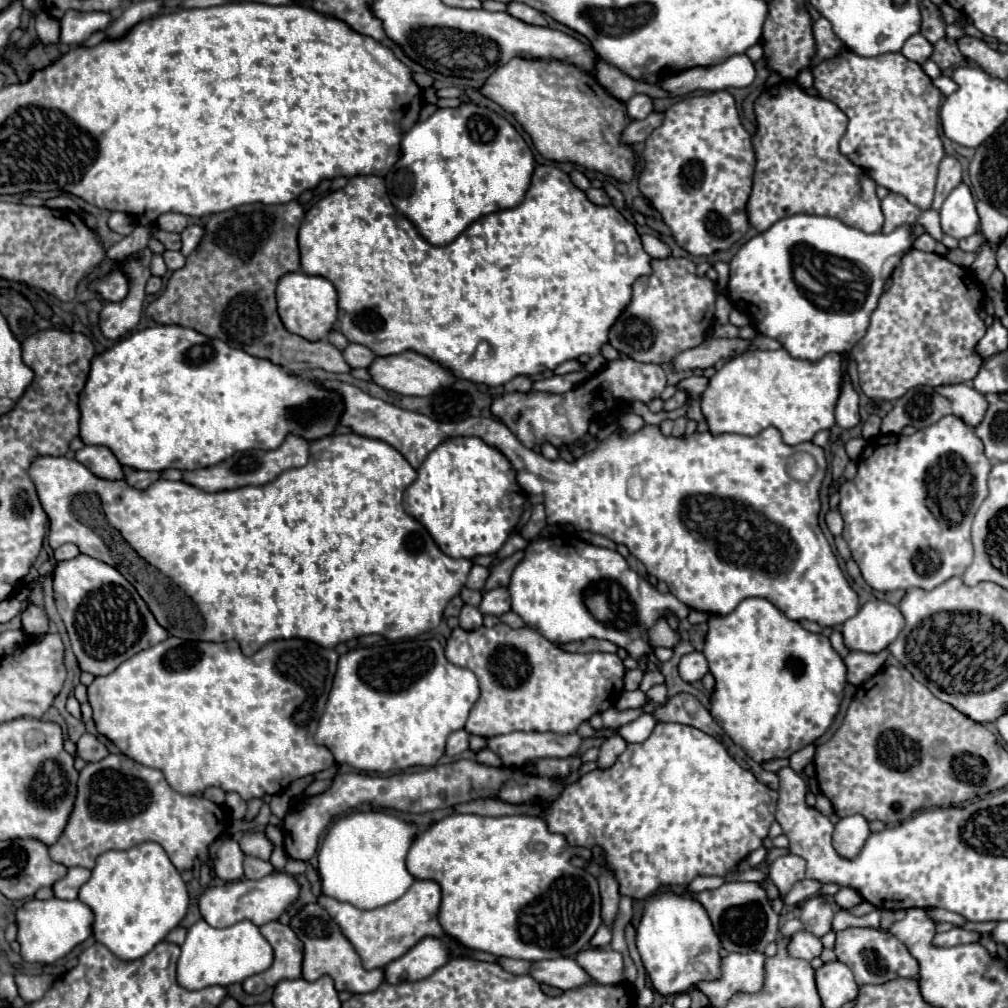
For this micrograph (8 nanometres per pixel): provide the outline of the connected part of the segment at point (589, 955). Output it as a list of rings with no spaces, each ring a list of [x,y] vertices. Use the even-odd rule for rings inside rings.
[[[585,949],[575,957],[577,963],[585,971],[589,971],[589,977],[597,983],[615,985],[623,981],[623,957],[621,953],[613,949]]]

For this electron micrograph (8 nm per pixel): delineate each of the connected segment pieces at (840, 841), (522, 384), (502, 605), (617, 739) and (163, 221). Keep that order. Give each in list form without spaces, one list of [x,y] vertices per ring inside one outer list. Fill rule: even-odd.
[[[851,815],[851,817],[839,819],[839,823],[835,825],[833,847],[841,857],[853,859],[861,851],[869,835],[871,831],[869,831],[867,821],[861,815]]]
[[[515,377],[515,379],[511,379],[509,383],[505,383],[503,385],[503,389],[507,391],[507,393],[513,393],[513,391],[529,391],[531,389],[531,379],[529,377]]]
[[[497,587],[493,591],[487,591],[483,593],[483,601],[479,605],[479,611],[483,615],[495,615],[495,617],[501,617],[503,613],[507,613],[511,607],[509,607],[509,591],[503,589],[503,587]]]
[[[611,735],[607,737],[601,747],[599,747],[599,759],[597,759],[597,769],[605,769],[605,767],[611,767],[617,757],[621,755],[621,751],[625,751],[627,743],[621,735]]]
[[[163,213],[163,215],[157,219],[157,225],[159,225],[163,231],[181,233],[181,231],[187,227],[187,217],[185,217],[185,215],[179,215],[179,213]]]

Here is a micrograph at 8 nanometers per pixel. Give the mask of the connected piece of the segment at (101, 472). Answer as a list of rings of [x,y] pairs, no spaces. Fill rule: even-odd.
[[[85,445],[83,449],[77,451],[75,459],[79,463],[83,463],[85,467],[89,467],[89,471],[93,471],[93,475],[101,477],[101,479],[109,479],[109,481],[117,481],[125,477],[123,465],[117,461],[117,457],[111,453],[109,447],[103,445]]]

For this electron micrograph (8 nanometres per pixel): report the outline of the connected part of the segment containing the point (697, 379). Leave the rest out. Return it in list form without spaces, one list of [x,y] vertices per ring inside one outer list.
[[[693,375],[693,377],[685,379],[685,381],[681,381],[677,387],[679,387],[679,389],[687,389],[687,391],[691,393],[691,401],[693,401],[697,395],[701,395],[701,393],[705,391],[707,383],[709,383],[707,377],[703,377],[703,375]]]

